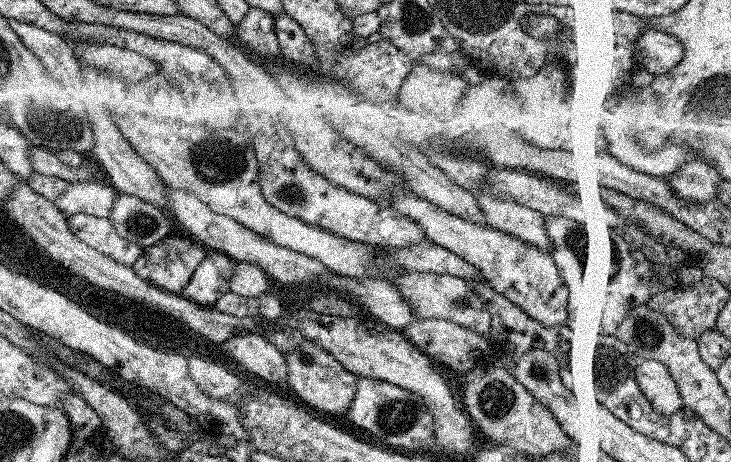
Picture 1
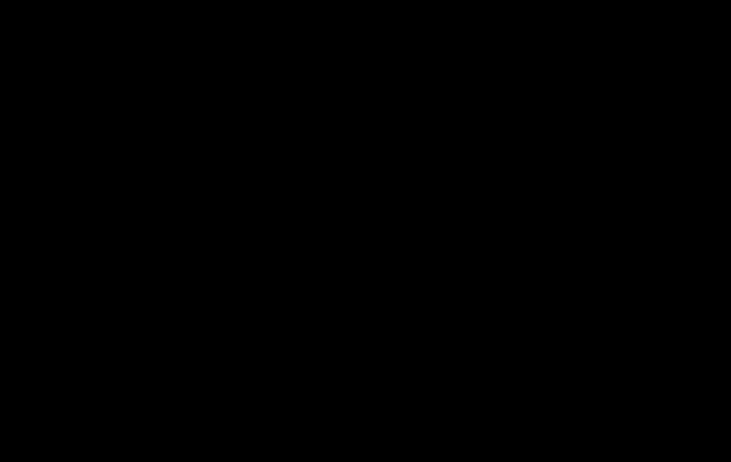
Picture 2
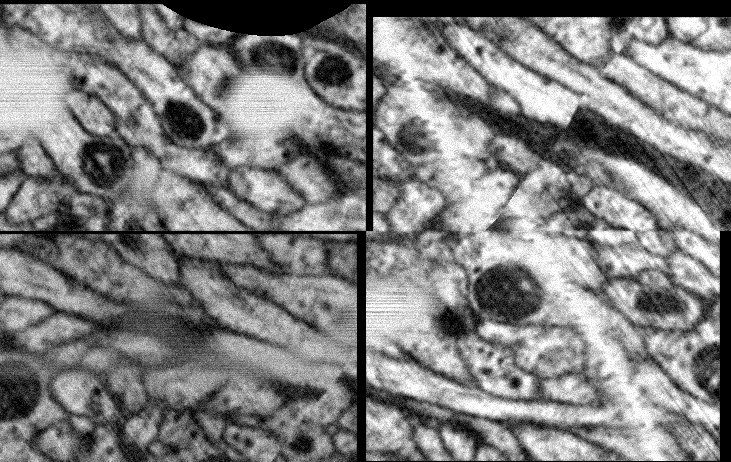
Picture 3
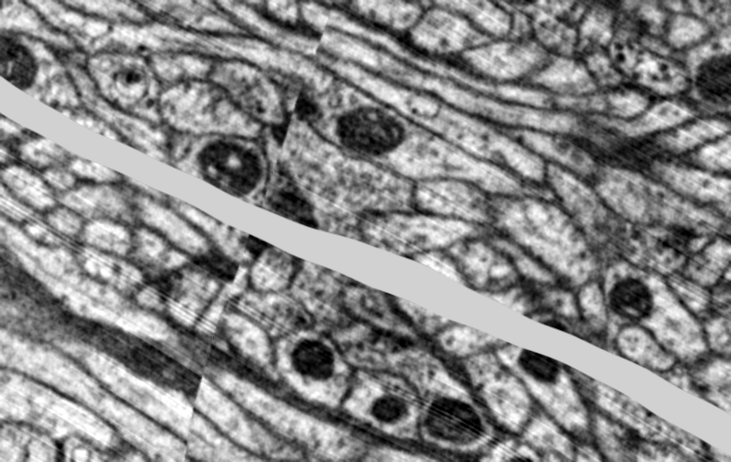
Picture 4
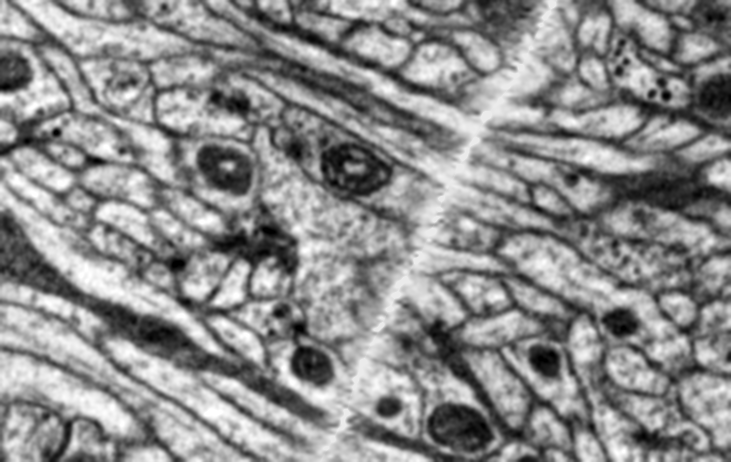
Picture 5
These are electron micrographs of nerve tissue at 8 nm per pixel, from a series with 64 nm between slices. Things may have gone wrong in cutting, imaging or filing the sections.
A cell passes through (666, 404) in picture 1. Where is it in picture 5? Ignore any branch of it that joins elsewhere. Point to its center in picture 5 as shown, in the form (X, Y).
(627, 369)

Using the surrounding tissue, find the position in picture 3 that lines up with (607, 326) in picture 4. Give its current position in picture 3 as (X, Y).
(129, 137)

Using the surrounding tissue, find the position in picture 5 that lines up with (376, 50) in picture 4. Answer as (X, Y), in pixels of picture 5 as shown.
(360, 88)

